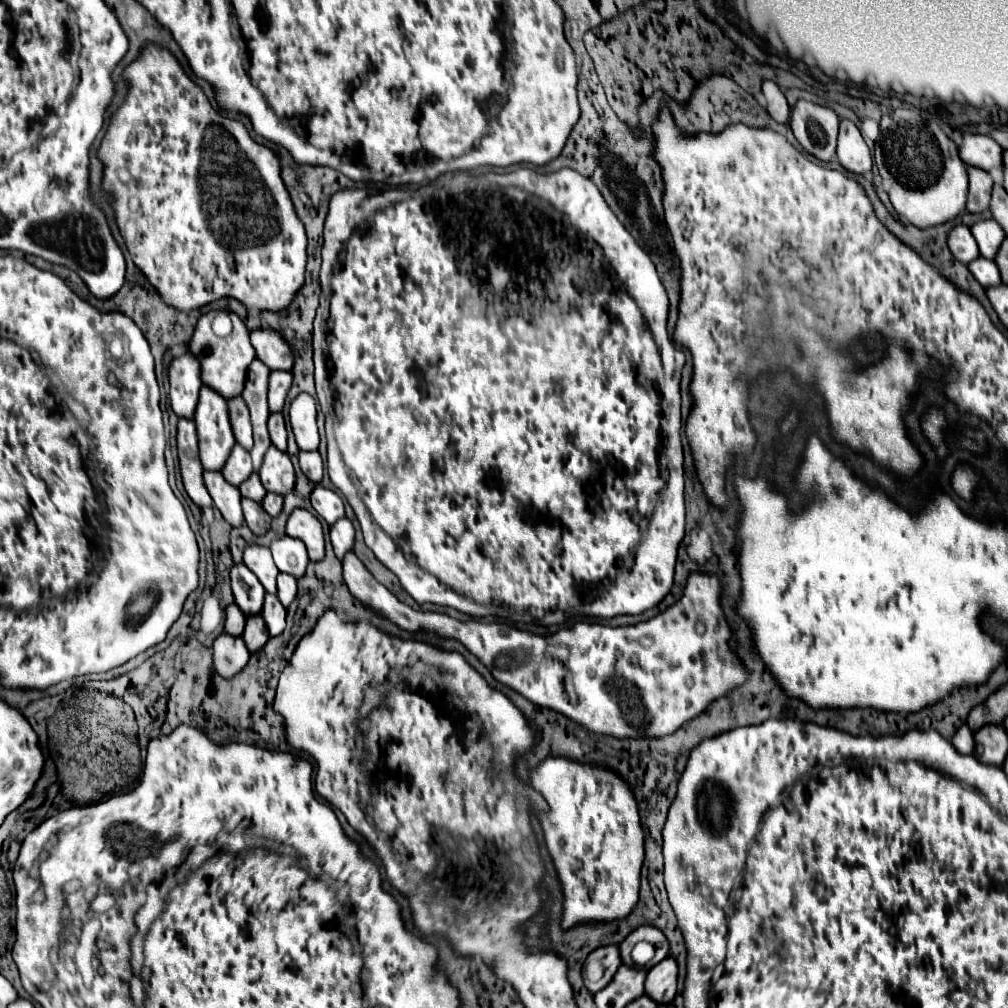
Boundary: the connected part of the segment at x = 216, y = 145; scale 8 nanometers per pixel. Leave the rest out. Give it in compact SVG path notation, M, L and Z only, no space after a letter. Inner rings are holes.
M145 44L145 48L141 48L141 52L139 52L139 58L125 68L123 78L127 82L127 98L111 114L111 122L109 122L105 138L97 150L97 156L103 162L103 184L101 186L107 194L111 194L111 206L113 206L117 228L125 240L125 246L127 246L135 266L141 270L141 274L147 278L147 282L157 290L161 300L179 312L191 312L191 310L211 304L219 298L235 298L247 310L253 310L253 308L255 310L271 310L271 312L285 310L291 304L291 300L295 300L301 286L305 284L307 236L305 236L305 228L303 228L299 216L295 214L289 192L283 184L279 156L271 148L255 142L243 122L227 118L219 110L215 110L211 106L209 98L205 96L205 92L201 90L201 86L197 86L185 74L179 60L167 48L157 48L157 44Z

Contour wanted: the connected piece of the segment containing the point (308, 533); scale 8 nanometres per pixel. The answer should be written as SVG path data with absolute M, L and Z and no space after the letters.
M293 510L293 514L287 520L287 536L297 538L305 544L309 560L317 562L323 558L325 554L325 546L323 546L323 530L319 520L307 512L307 510Z

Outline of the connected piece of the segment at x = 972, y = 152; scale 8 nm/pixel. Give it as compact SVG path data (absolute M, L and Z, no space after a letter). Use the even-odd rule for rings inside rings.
M963 134L963 142L959 144L959 156L961 160L965 160L967 166L981 168L993 178L997 176L997 182L1001 180L1003 148L995 140L989 140L989 136Z

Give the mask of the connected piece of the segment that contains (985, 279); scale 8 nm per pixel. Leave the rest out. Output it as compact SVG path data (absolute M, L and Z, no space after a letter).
M977 258L977 260L969 262L967 268L969 268L969 272L973 272L973 278L975 278L983 288L999 286L999 284L1001 284L1001 276L999 276L997 264L995 264L993 260Z

